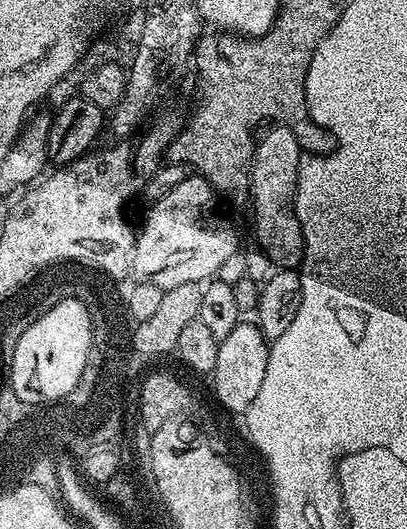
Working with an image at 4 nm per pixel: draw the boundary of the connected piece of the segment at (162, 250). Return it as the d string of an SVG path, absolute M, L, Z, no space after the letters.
M192 174L180 186L153 201L146 221L134 237L134 257L130 263L133 279L165 290L184 282L202 284L217 277L221 273L218 271L233 258L238 236L228 221L218 217L214 200L214 187L203 176Z

